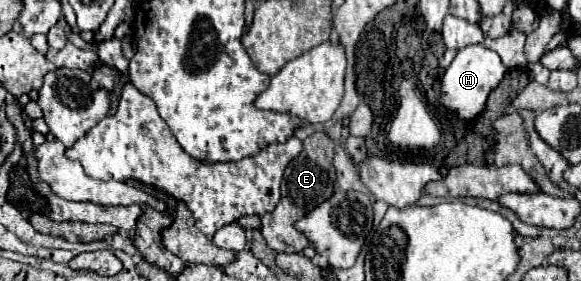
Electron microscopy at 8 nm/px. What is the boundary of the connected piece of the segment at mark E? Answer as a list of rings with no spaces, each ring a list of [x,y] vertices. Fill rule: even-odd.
[[[314,132],[304,140],[304,150],[298,158],[294,158],[282,180],[282,200],[278,202],[276,210],[262,216],[262,236],[266,244],[274,252],[302,252],[308,246],[308,238],[294,226],[296,220],[312,212],[312,208],[320,206],[324,200],[332,198],[334,182],[336,182],[336,168],[334,168],[334,144],[326,132]]]

